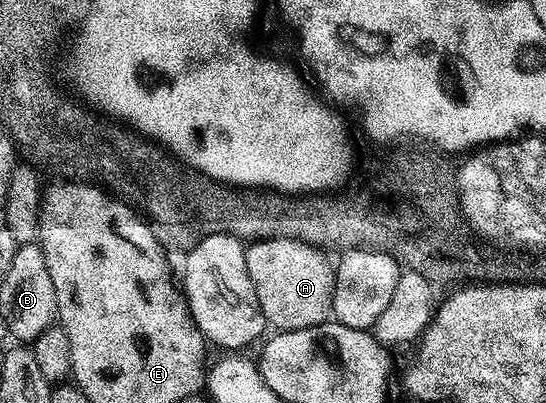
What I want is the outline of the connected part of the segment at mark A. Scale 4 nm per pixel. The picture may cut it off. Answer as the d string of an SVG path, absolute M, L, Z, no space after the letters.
M274 237L251 241L246 251L245 267L249 267L259 309L272 330L304 329L332 320L335 265L324 250L298 239Z

